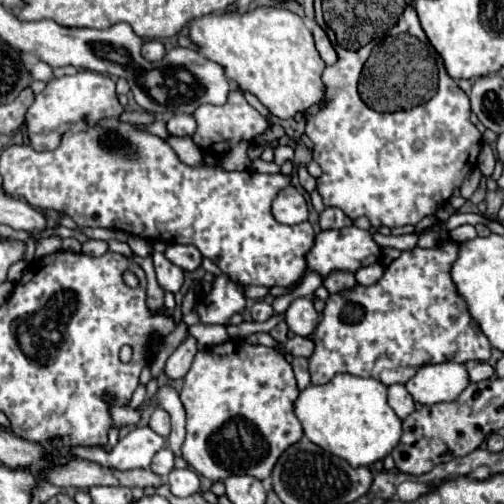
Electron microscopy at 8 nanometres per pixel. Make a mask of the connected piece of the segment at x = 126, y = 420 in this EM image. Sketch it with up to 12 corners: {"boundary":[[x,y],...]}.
{"boundary":[[113,405],[111,417],[119,427],[139,421],[139,413]]}

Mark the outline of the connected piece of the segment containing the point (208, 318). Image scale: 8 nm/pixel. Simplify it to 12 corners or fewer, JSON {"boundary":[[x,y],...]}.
{"boundary":[[227,275],[197,299],[201,323],[227,325],[243,313],[241,285]]}

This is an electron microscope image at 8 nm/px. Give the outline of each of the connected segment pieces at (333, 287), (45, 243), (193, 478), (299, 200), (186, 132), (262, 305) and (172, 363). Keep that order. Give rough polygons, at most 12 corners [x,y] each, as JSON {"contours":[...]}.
{"contours":[[[335,271],[323,281],[329,295],[355,287],[353,273]],[[51,236],[36,247],[35,257],[41,259],[61,249],[62,239]],[[173,469],[167,485],[175,497],[199,491],[199,477],[191,469]],[[285,187],[273,201],[273,217],[295,225],[307,221],[305,197]],[[173,115],[167,121],[169,135],[191,137],[193,115]],[[265,301],[251,307],[253,321],[273,317],[273,307]],[[187,337],[167,359],[169,381],[183,379],[197,353],[195,337]]]}

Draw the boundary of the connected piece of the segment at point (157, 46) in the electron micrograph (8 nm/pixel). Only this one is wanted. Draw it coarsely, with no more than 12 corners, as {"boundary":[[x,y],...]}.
{"boundary":[[145,41],[141,53],[147,61],[165,55],[161,41]]}

